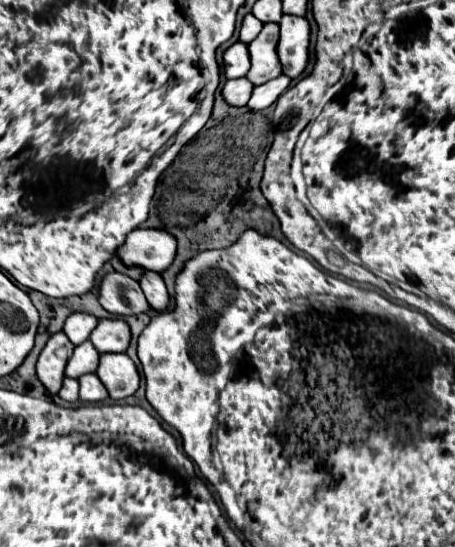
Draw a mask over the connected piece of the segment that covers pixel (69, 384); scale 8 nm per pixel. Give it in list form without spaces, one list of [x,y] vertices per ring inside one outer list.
[[[65,378],[63,388],[59,390],[59,396],[67,402],[77,402],[79,400],[79,382],[73,378]]]

